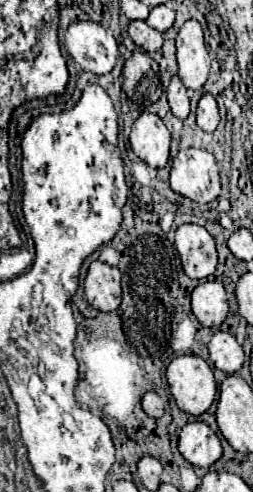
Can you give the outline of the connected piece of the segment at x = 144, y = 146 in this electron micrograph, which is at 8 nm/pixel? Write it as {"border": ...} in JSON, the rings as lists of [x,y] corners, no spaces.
{"border":[[[143,112],[131,128],[129,142],[133,154],[139,156],[149,166],[163,168],[167,164],[171,134],[167,132],[165,124],[157,114]]]}

